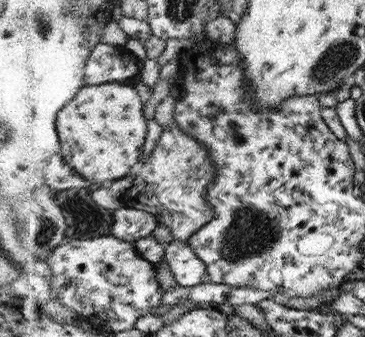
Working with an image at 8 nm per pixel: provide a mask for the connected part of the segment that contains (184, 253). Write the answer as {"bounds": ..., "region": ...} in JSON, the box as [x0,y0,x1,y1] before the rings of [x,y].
{"bounds":[167,239,207,287],"region":[[[174,239],[168,244],[167,259],[180,286],[195,287],[207,282],[207,263],[190,241]]]}

